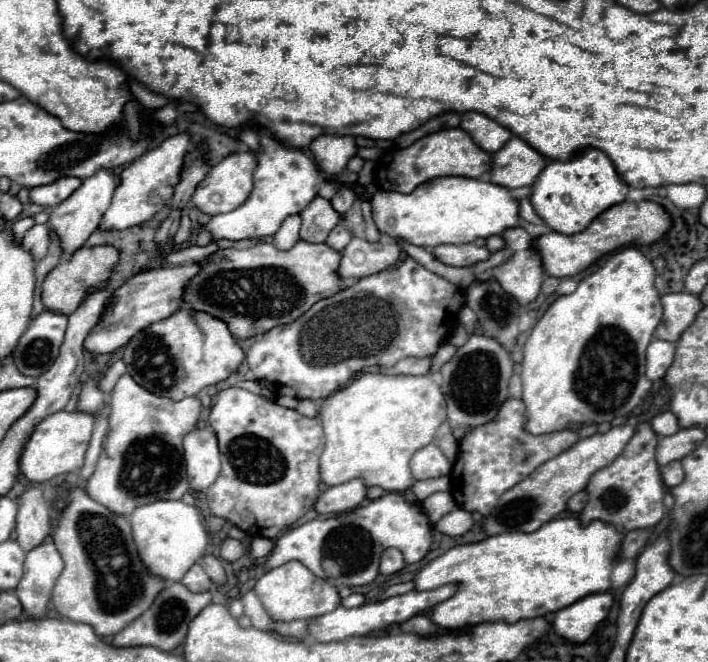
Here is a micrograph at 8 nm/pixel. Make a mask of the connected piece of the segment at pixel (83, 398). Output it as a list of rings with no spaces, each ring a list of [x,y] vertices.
[[[88,380],[88,382],[82,386],[80,400],[78,400],[78,410],[94,414],[94,412],[98,412],[104,404],[106,404],[106,394],[94,384],[94,380]]]

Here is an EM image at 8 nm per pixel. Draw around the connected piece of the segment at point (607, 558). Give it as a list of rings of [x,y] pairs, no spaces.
[[[560,516],[532,534],[504,532],[474,544],[454,546],[426,564],[414,584],[420,592],[458,584],[454,596],[426,612],[444,630],[482,622],[514,624],[522,618],[558,612],[582,596],[610,590],[610,572],[622,538],[610,524],[594,522],[582,528],[576,516]]]

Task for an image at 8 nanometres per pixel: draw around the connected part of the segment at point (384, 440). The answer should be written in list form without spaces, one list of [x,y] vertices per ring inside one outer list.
[[[366,372],[344,388],[336,390],[332,396],[324,398],[315,418],[324,426],[326,436],[326,448],[320,456],[320,478],[326,486],[360,478],[368,488],[380,486],[388,492],[404,492],[414,484],[408,462],[416,450],[428,446],[434,440],[438,426],[446,420],[446,402],[440,386],[430,376]]]

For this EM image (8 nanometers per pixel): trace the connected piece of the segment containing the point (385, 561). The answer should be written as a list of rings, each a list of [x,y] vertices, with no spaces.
[[[388,548],[384,554],[382,554],[382,560],[380,560],[380,574],[384,576],[390,576],[390,574],[396,574],[404,568],[404,558],[402,558],[402,552],[396,550],[396,548]]]

